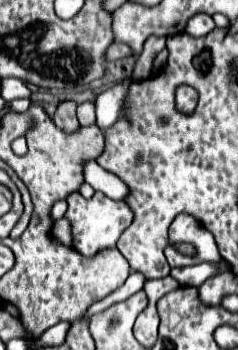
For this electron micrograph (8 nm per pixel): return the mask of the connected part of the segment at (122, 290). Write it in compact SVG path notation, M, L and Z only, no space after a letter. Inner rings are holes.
M131 273L131 275L129 275L129 279L125 281L125 285L123 285L123 287L119 287L115 293L107 295L105 299L97 301L97 303L95 303L95 305L93 305L93 307L87 311L85 319L91 319L95 313L101 313L101 311L105 311L105 309L107 309L107 307L111 307L113 303L117 303L117 301L123 301L123 299L131 297L135 291L143 289L143 283L145 283L145 277L143 277L141 273Z

